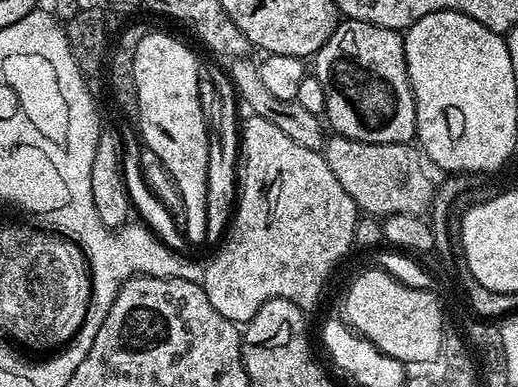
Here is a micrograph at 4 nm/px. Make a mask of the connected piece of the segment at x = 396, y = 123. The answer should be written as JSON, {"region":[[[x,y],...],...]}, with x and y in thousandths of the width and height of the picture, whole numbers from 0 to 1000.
{"region":[[[664,47],[651,54],[649,80],[637,103],[629,103],[625,121],[606,142],[608,160],[606,196],[629,238],[624,302],[647,344],[714,372],[793,370],[803,357],[803,261],[792,227],[792,196],[784,186],[784,134],[774,80]]]}

